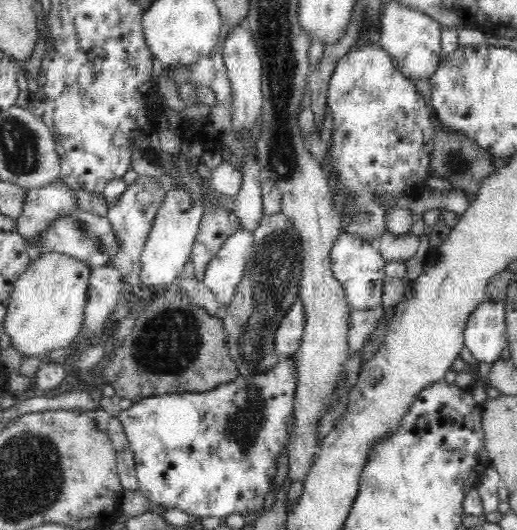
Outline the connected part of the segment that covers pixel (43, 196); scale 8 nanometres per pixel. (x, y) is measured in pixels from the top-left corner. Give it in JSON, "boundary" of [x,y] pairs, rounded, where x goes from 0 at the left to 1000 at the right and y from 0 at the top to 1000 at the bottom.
{"boundary":[[[118,342],[52,357],[48,383],[41,406],[31,411],[31,423],[60,491],[81,477],[75,462],[99,421],[151,392],[145,362]]]}

